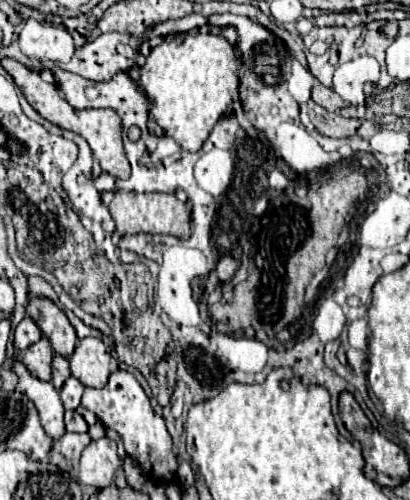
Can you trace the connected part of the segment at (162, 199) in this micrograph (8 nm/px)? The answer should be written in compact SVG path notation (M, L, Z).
M116 192L110 204L110 214L116 222L118 234L170 234L178 238L190 238L190 212L174 194L136 194Z

